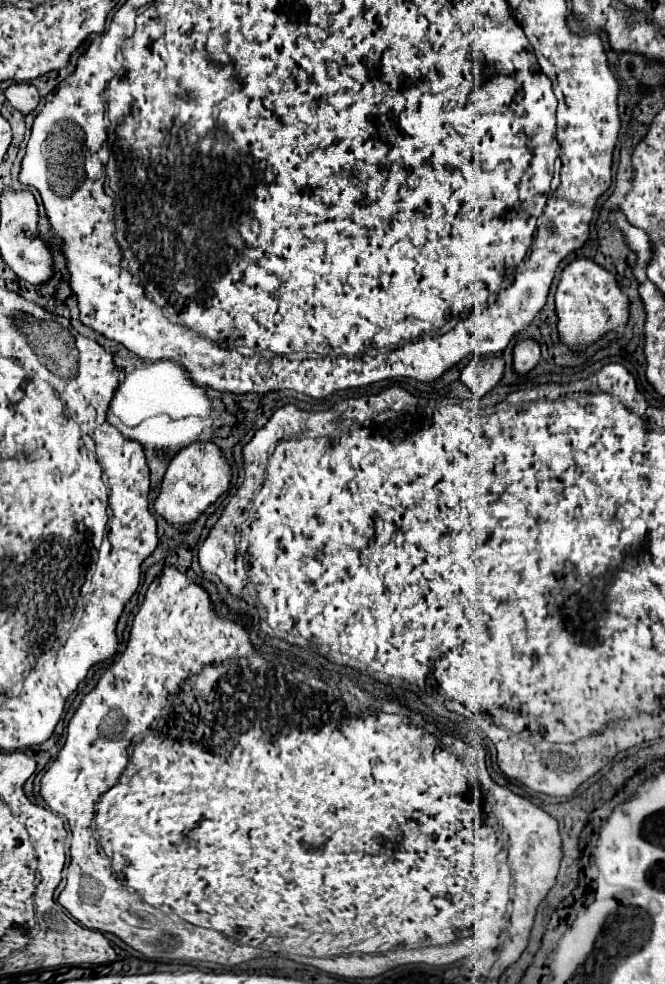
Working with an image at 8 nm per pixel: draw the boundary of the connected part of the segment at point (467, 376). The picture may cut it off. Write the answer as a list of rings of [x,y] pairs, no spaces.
[[[489,356],[477,362],[471,362],[461,372],[461,382],[473,392],[473,400],[481,400],[491,388],[495,388],[503,376],[505,362],[503,358]]]

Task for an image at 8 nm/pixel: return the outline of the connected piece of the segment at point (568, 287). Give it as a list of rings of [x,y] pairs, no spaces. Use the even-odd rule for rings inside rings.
[[[589,258],[573,260],[561,274],[555,292],[559,340],[573,352],[583,352],[593,342],[629,322],[629,296],[621,292],[615,276]]]

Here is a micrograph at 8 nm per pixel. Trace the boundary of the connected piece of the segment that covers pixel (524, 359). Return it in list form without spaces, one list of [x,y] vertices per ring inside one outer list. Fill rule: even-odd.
[[[521,340],[513,348],[513,370],[519,376],[525,376],[531,372],[541,360],[541,350],[535,340]]]

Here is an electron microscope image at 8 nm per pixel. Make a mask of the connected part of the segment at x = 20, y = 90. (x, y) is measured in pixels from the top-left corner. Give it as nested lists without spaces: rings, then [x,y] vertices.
[[[13,84],[13,86],[9,86],[5,90],[5,98],[21,114],[31,114],[39,104],[39,92],[31,84]]]

